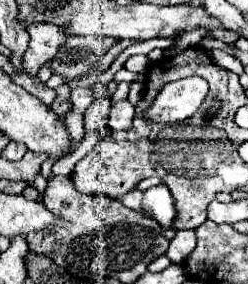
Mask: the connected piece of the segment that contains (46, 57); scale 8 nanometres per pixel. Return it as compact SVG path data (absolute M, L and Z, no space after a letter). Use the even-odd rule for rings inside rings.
M31 23L29 25L29 49L25 53L25 69L33 75L37 75L39 67L53 59L53 55L59 51L59 47L67 41L69 31L65 27L59 27L55 23Z

